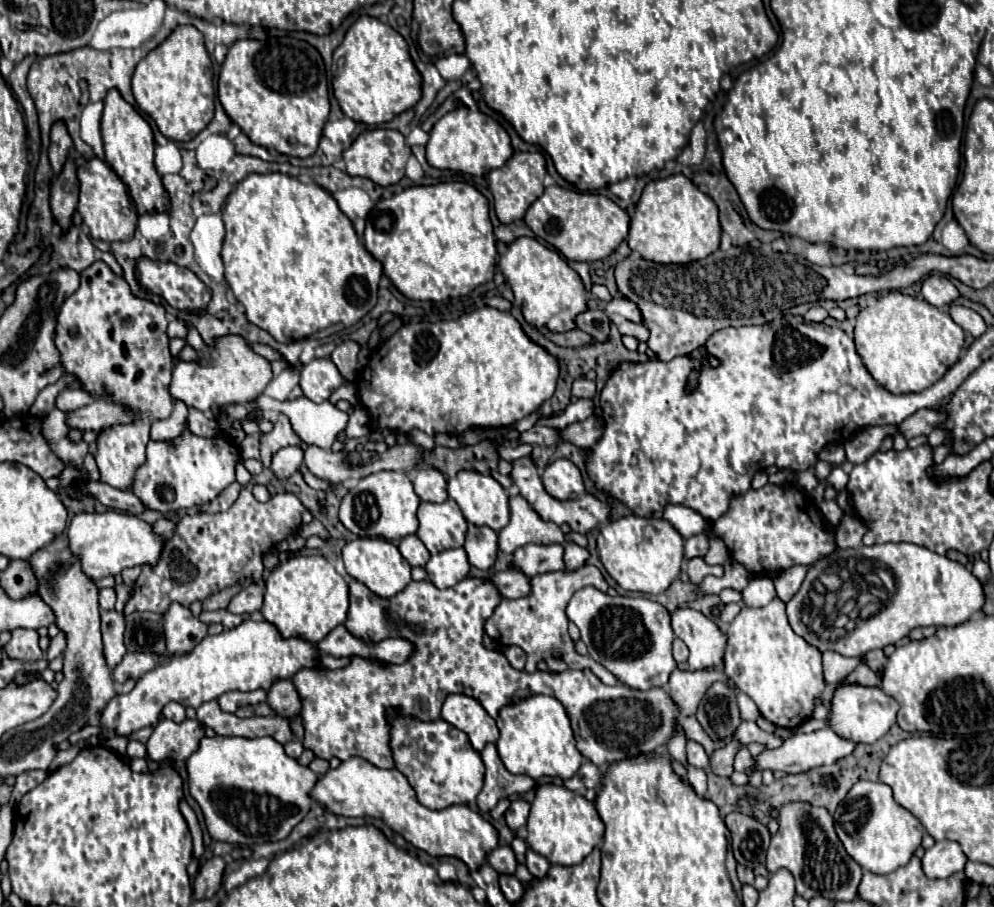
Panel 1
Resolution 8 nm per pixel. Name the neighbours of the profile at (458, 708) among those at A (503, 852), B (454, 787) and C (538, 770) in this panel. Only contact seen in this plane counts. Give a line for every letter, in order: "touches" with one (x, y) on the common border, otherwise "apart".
A: apart
B: touches (461, 731)
C: touches (498, 730)

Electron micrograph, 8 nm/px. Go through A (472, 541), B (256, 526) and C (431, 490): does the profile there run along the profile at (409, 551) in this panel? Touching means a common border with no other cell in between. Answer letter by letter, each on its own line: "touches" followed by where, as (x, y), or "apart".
A: apart
B: apart
C: apart

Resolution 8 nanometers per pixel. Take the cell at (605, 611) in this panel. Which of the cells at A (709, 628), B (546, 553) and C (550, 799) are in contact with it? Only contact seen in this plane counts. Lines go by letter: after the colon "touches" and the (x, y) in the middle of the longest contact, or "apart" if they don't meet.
A: touches (671, 625)
B: apart
C: apart

